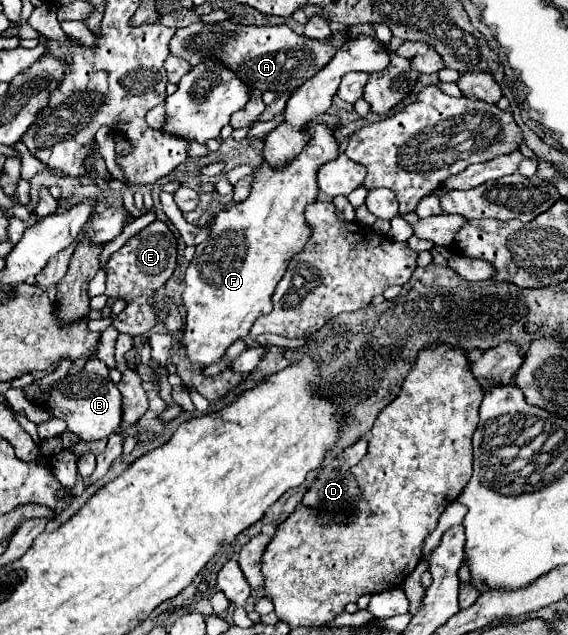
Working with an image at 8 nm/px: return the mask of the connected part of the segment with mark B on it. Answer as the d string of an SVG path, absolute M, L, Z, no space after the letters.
M86 359L86 365L82 371L76 371L74 375L68 375L62 383L52 387L38 387L40 401L44 403L44 409L48 409L54 417L62 417L68 425L68 431L74 433L82 441L94 441L94 439L108 438L120 427L120 415L122 415L122 403L120 403L120 391L112 383L108 375L108 367L96 359Z

